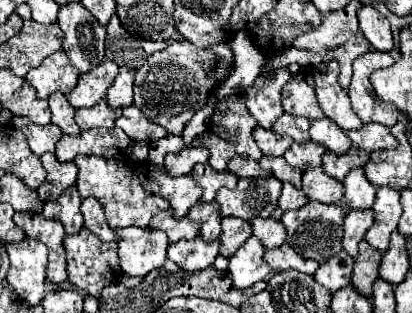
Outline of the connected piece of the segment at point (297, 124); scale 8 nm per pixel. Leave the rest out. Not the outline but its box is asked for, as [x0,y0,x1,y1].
[272,113,310,143]

